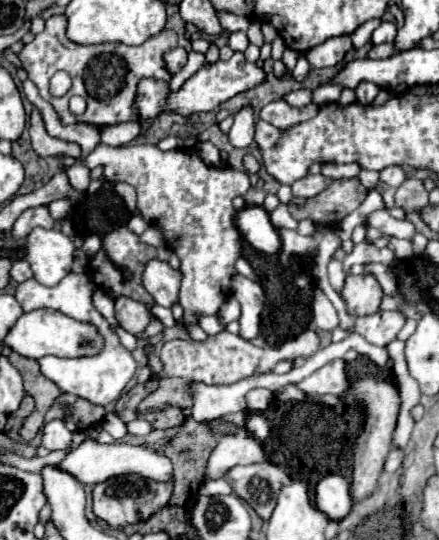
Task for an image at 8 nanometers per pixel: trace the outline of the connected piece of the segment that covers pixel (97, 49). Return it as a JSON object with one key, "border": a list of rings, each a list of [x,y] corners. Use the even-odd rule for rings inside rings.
{"border":[[[50,16],[46,20],[46,28],[34,36],[30,44],[22,48],[18,54],[24,70],[28,72],[28,78],[36,84],[40,90],[40,96],[48,100],[56,112],[60,114],[64,124],[74,124],[74,122],[86,122],[94,126],[108,126],[108,124],[118,124],[118,122],[128,122],[136,120],[136,112],[130,108],[134,102],[136,86],[142,78],[160,78],[160,80],[170,80],[170,72],[164,68],[162,52],[178,46],[178,36],[174,30],[162,30],[160,34],[148,38],[148,42],[140,46],[126,46],[126,44],[76,44],[66,38],[66,18],[64,16]],[[56,70],[66,70],[72,78],[72,90],[62,96],[54,98],[48,90],[48,82]],[[72,96],[82,96],[88,104],[86,112],[82,116],[74,116],[68,110],[68,100]]]}

